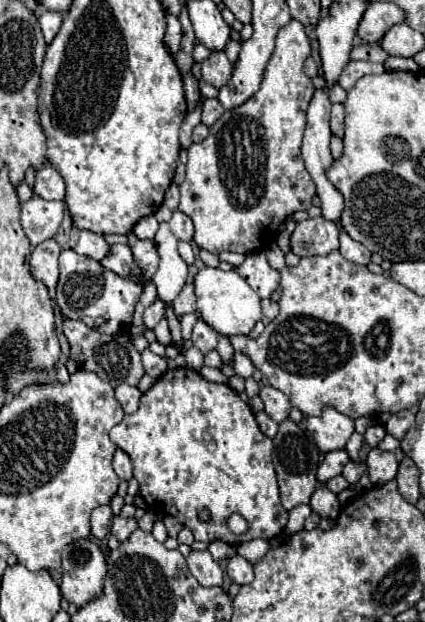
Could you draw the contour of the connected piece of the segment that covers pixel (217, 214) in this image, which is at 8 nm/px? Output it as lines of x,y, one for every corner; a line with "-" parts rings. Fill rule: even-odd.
291,19
275,41
275,51
263,71
259,91
243,105
229,109
209,131
209,137
199,145
191,145
187,151
187,175
179,185
181,203
179,211
189,215
195,225
193,241
211,253
221,251
253,251
275,239
279,225
293,211
307,211
315,197
315,183
307,175
301,157
301,139
305,129
307,105
315,93
311,79
303,73
303,63
309,57
309,37
297,19

